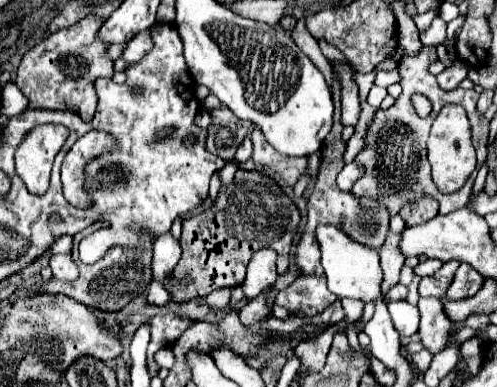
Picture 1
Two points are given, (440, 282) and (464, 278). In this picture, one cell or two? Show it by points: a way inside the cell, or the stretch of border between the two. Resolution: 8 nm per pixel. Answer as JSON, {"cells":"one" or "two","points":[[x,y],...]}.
{"cells":"two","points":[[445,297],[461,263]]}

